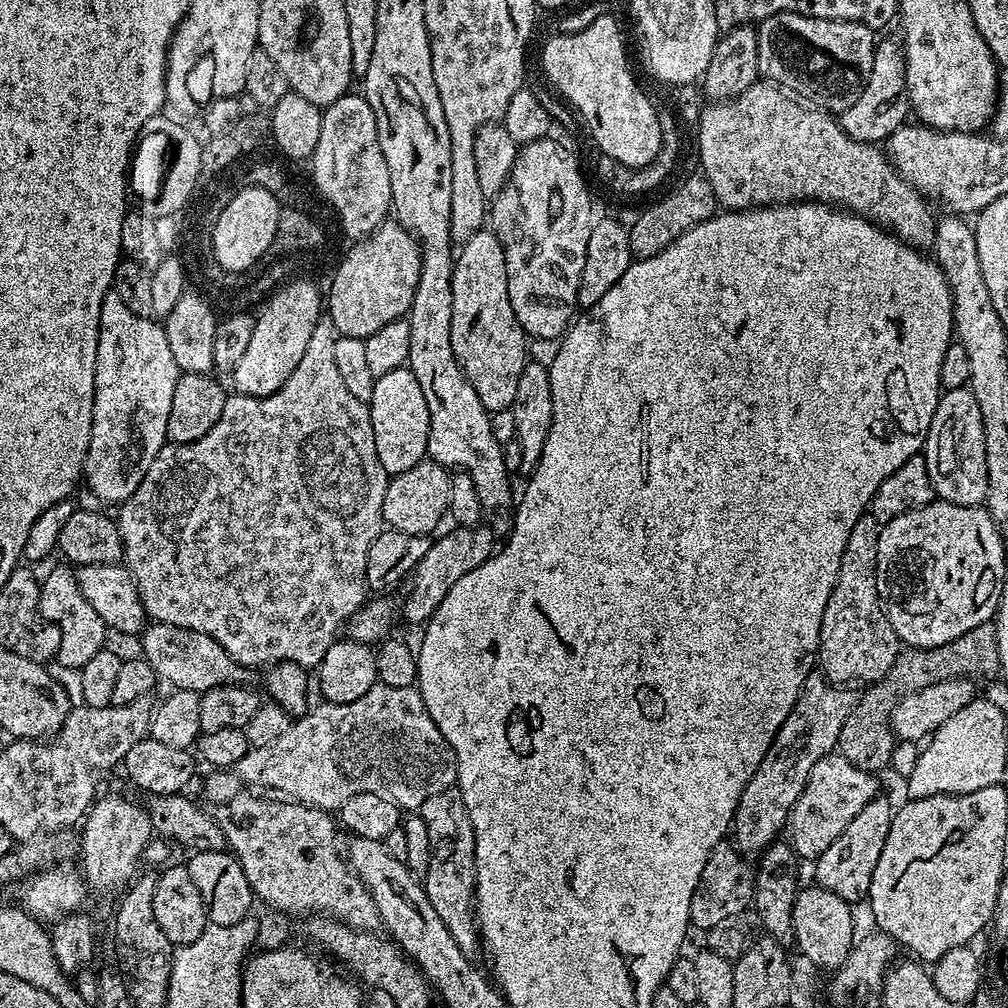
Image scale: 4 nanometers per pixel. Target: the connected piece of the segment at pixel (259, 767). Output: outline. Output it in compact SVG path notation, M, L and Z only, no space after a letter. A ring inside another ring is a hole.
M377 682L373 688L366 690L366 694L362 694L362 698L354 698L354 702L346 702L345 704L320 702L320 705L315 708L316 705L293 722L286 730L286 734L282 734L282 738L274 738L274 742L270 742L270 746L249 747L247 754L236 764L235 775L240 775L248 783L245 785L251 786L253 789L268 790L264 788L273 788L276 791L273 793L283 794L299 803L308 804L312 808L323 808L325 810L339 810L349 798L354 798L354 794L362 794L363 792L366 794L382 794L382 798L390 798L402 810L418 810L422 806L422 802L426 802L426 798L434 798L434 794L442 794L448 788L457 787L456 755L446 742L446 738L442 738L442 730L438 730L438 726L434 726L434 718L430 718L426 706L422 702L419 687L399 688L398 686L386 686Z

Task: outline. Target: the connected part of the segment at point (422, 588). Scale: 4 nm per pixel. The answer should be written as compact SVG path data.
M452 526L445 536L437 535L432 540L430 550L426 550L422 562L418 562L418 566L411 573L412 589L404 600L404 608L402 604L402 616L410 623L417 626L427 624L428 620L436 615L438 602L442 602L442 598L446 598L446 594L452 592L453 586L460 582L463 575L470 574L470 570L478 570L478 566L482 566L482 562L486 562L497 551L498 540L496 544L495 534L484 527Z

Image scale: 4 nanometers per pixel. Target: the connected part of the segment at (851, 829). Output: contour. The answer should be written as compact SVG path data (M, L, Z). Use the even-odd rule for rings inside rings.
M877 794L846 826L834 842L814 861L815 883L819 887L838 894L838 898L849 902L863 901L870 890L870 878L874 878L874 866L878 866L878 854L886 846L886 834L890 834L894 804Z

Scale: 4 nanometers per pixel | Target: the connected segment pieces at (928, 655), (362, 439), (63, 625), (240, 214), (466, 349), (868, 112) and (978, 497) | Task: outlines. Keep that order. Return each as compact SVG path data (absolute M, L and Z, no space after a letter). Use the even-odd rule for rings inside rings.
M989 622L982 626L974 626L974 630L966 630L962 638L954 638L954 642L946 642L946 646L933 648L905 647L894 666L883 680L877 680L867 689L865 696L857 699L850 718L842 726L842 734L838 734L836 743L838 752L852 763L858 770L880 774L891 762L894 745L892 731L892 711L896 701L905 695L913 685L916 688L934 686L943 680L959 680L961 678L977 678L976 676L995 677L1000 670L998 654L998 634L995 623Z
M327 314L321 315L320 321L314 326L314 334L310 334L310 342L306 345L306 354L302 354L302 362L298 362L298 366L294 366L294 374L290 374L290 378L286 378L286 382L277 392L269 396L229 395L226 406L222 410L222 418L218 418L218 422L210 430L210 434L206 434L189 444L165 443L164 447L160 449L160 453L154 458L154 462L150 462L150 470L146 470L146 478L142 478L138 490L134 490L134 494L130 494L130 498L119 505L118 508L118 512L120 512L118 523L120 525L120 533L122 534L122 542L124 543L123 563L132 571L132 577L136 579L136 585L144 603L145 613L158 624L182 626L186 630L198 630L198 634L210 634L210 638L214 638L214 642L222 645L243 668L249 670L255 670L255 668L264 670L273 664L281 662L296 664L305 670L319 669L326 650L330 650L330 646L341 635L342 629L352 619L352 615L366 603L366 597L370 592L366 583L366 558L374 538L378 538L378 534L385 527L382 502L386 498L390 474L384 469L382 462L378 462L378 450L374 446L374 426L368 413L368 404L363 400L354 398L354 394L350 394L350 389L342 383L338 365L334 363L334 342L337 335L338 333L331 316Z
M60 562L57 568L48 572L48 577L40 580L40 612L51 624L56 624L62 634L62 642L56 651L55 663L64 668L79 670L105 647L104 635L109 635L110 629L98 618L94 606L82 598L82 590L76 581L76 573L67 563Z
M244 188L230 199L222 214L218 214L218 222L212 235L214 258L218 258L218 266L243 274L261 263L267 257L264 255L268 251L270 253L273 251L276 233L282 227L280 212L282 212L281 203L270 190L264 188Z
M478 231L459 249L452 266L452 293L450 346L458 366L489 414L511 408L518 378L530 360L530 340L510 306L506 254L495 232Z
M879 39L872 54L872 72L862 94L858 94L858 102L854 102L850 110L839 113L838 119L842 130L858 142L879 145L887 141L889 134L905 123L906 114L909 115L909 112L903 47L897 39Z
M965 386L944 392L934 410L934 418L928 427L928 437L924 439L922 455L926 470L930 474L932 489L937 497L958 506L975 508L983 505L988 498L986 482L986 434L982 430L982 410L978 410L978 398L974 398L972 389Z

